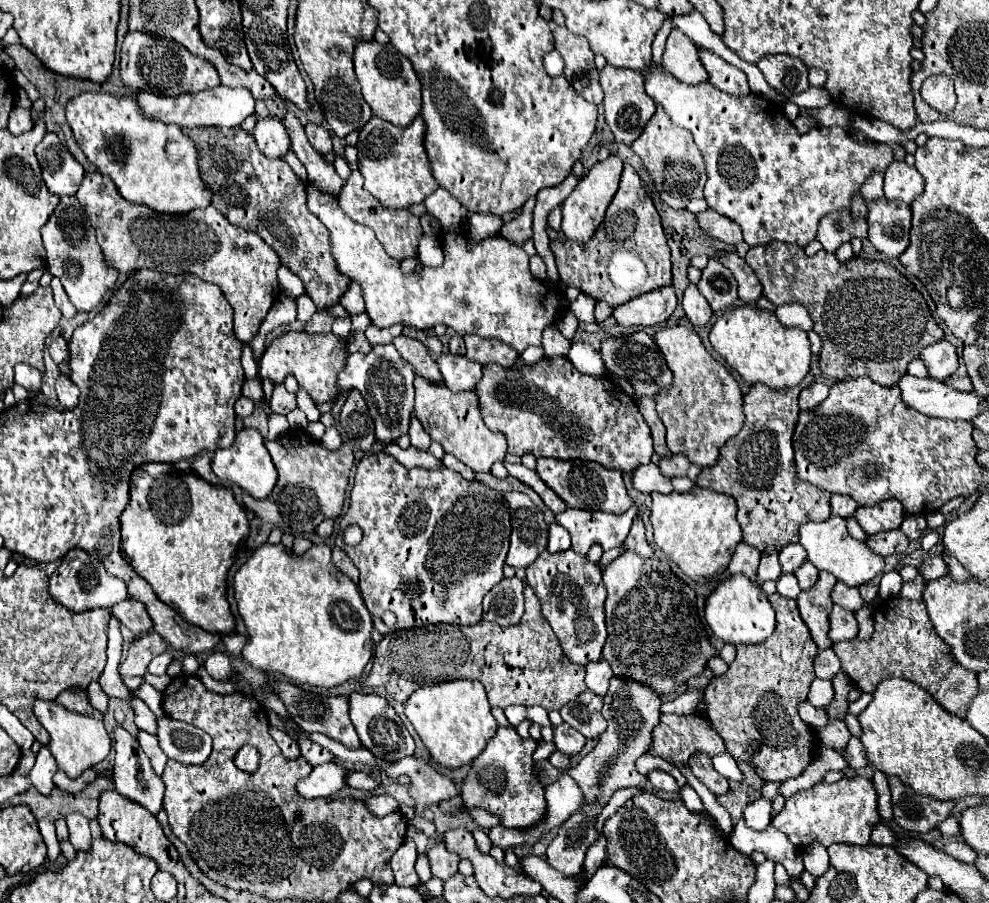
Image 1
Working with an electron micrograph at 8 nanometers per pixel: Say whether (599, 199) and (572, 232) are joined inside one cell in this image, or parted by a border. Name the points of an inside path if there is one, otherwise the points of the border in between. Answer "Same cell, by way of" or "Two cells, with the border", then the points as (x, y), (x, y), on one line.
Same cell, by way of (598, 200), (579, 225)

